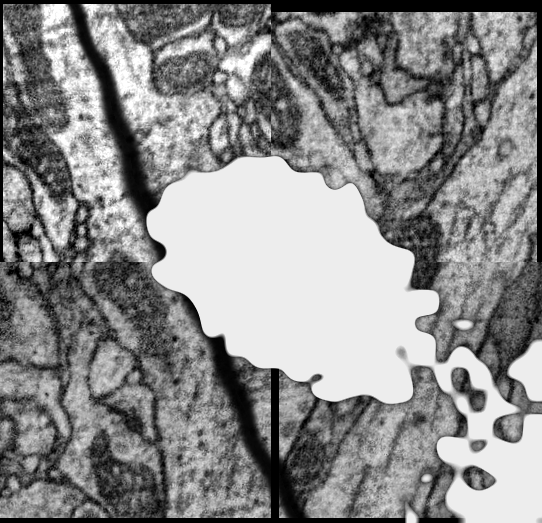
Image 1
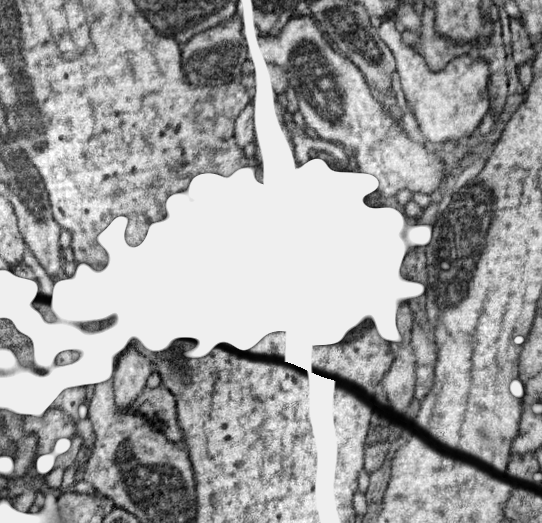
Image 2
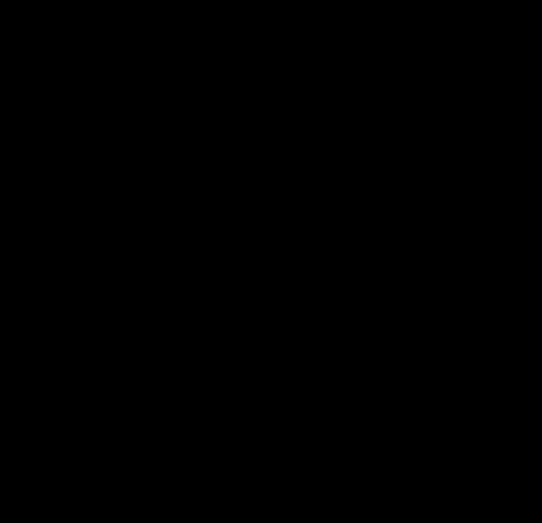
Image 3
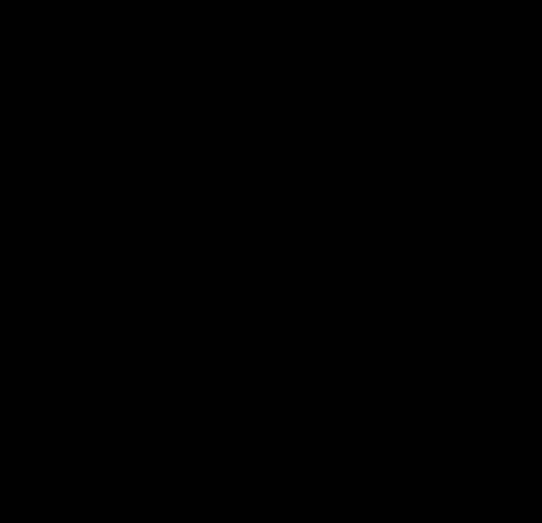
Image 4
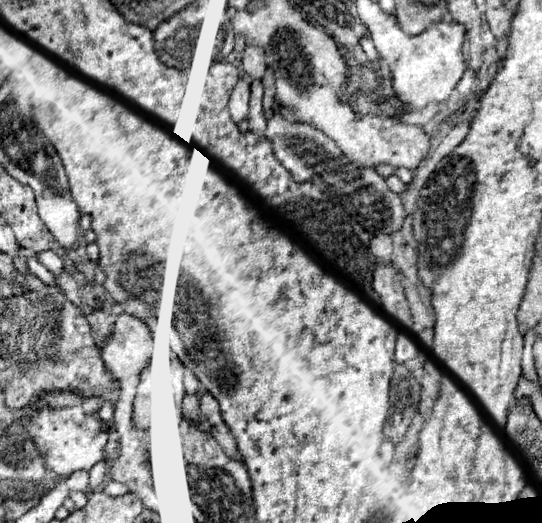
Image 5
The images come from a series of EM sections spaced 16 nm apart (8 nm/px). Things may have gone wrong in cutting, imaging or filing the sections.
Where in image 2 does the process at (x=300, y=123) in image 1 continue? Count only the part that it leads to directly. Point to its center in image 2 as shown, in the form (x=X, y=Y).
(x=333, y=97)

